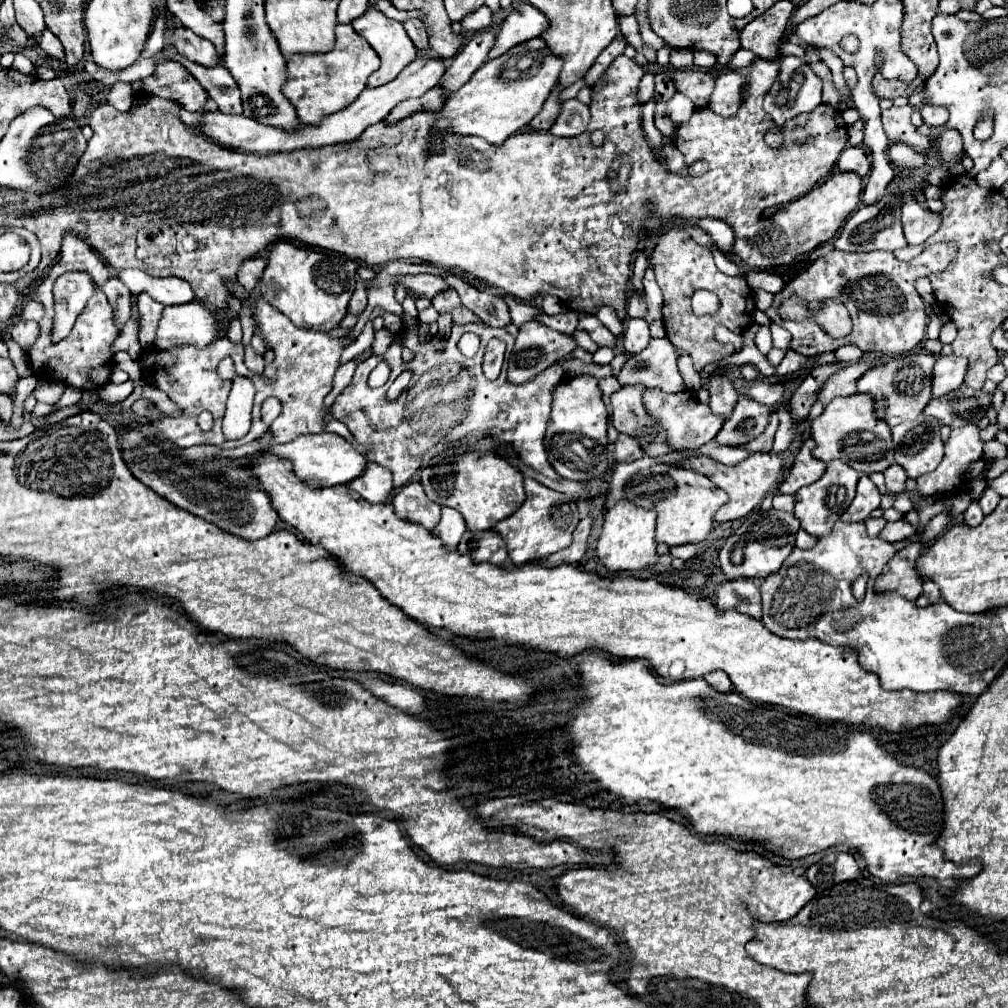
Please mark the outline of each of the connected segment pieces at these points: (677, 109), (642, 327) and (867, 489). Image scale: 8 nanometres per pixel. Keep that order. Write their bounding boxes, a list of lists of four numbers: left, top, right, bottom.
[[665,93,695,127],[621,317,651,353],[841,475,881,521]]

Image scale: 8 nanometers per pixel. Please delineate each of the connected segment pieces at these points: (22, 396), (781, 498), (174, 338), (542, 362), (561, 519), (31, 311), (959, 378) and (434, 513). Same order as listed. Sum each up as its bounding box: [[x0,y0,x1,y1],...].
[[11,375,34,427],[773,493,795,511],[153,301,219,351],[509,321,577,381],[495,479,579,565],[21,300,44,321],[933,355,967,397],[393,483,441,531]]

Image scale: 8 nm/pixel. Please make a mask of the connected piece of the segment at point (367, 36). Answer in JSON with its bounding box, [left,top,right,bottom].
[351,9,419,87]

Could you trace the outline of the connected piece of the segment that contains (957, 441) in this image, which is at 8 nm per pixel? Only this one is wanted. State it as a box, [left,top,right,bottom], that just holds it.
[917,425,983,495]

